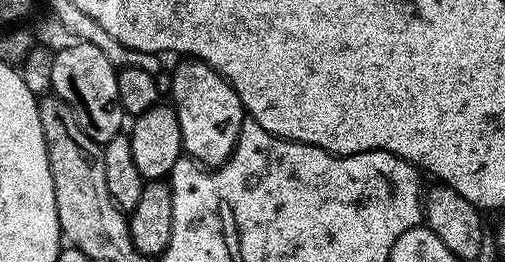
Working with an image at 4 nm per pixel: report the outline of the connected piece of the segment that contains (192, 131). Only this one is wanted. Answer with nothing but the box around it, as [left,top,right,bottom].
[170,59,245,167]

